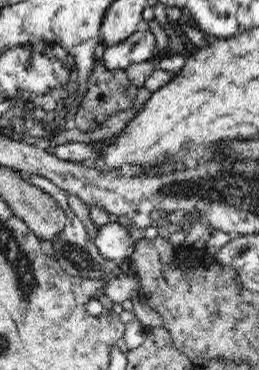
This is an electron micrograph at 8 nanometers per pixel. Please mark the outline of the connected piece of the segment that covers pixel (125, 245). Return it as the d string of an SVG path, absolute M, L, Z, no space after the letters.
M114 218L109 224L98 228L94 244L104 258L113 260L118 265L125 259L132 258L136 246L129 229Z

